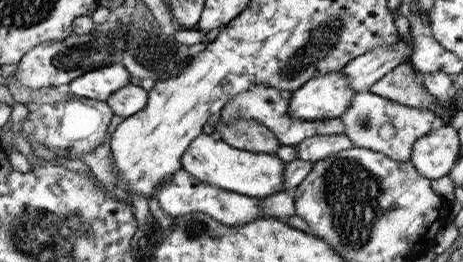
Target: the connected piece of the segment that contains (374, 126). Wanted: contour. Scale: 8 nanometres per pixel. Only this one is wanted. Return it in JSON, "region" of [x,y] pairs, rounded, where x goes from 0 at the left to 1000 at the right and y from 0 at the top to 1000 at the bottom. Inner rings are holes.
{"region":[[[793,344],[767,355],[760,401],[734,454],[743,469],[743,508],[758,531],[762,557],[806,569],[806,580],[829,584],[857,618],[886,618],[894,553],[911,519],[929,511],[940,447],[937,431],[922,416],[857,397]]]}

